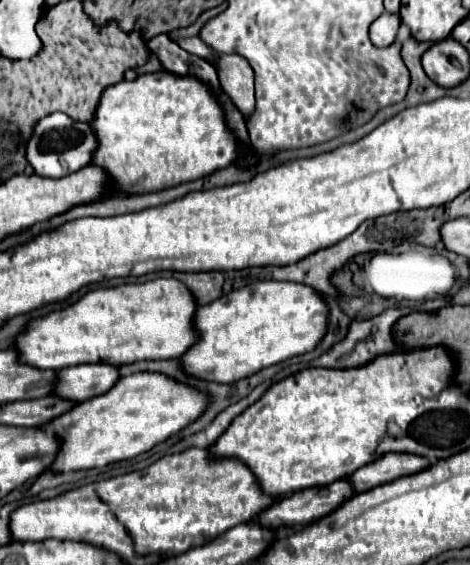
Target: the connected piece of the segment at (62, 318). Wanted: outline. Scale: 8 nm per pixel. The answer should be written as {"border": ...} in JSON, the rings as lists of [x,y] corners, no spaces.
{"border":[[[176,279],[96,289],[78,303],[34,319],[26,333],[16,339],[16,347],[24,351],[28,363],[54,371],[76,363],[124,365],[140,359],[174,359],[182,357],[200,337],[194,325],[196,309],[196,297]]]}

